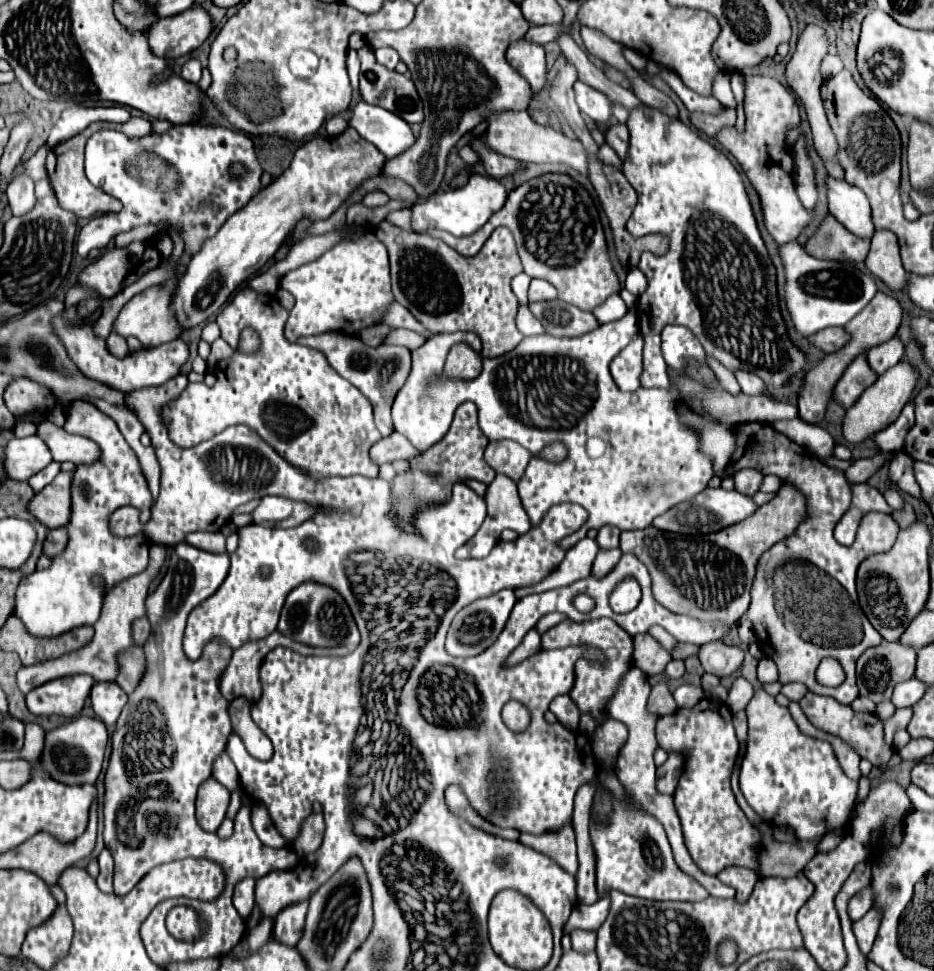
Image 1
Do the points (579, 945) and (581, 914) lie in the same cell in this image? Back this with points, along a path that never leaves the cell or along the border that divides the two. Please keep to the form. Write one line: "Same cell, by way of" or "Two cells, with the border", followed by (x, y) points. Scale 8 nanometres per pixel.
Two cells, with the border (570, 934), (573, 931), (573, 928), (598, 932)

